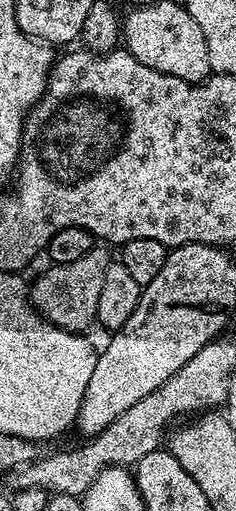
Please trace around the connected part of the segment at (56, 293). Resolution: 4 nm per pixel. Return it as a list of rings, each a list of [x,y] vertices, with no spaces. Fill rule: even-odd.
[[[94,244],[91,252],[87,256],[82,256],[80,260],[74,260],[72,264],[50,265],[49,270],[45,270],[34,282],[31,282],[31,301],[37,312],[44,316],[52,326],[58,326],[64,330],[74,332],[88,331],[88,326],[94,325],[99,308],[99,292],[103,288],[103,276],[107,276],[107,268],[111,261],[109,255],[110,247],[105,244]]]

